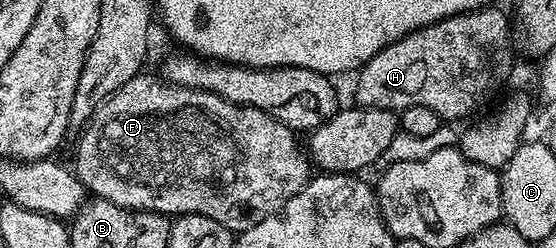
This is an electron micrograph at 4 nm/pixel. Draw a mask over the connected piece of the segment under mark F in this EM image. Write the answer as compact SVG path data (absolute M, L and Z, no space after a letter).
M143 72L137 78L128 80L128 84L124 84L111 98L106 99L100 117L91 118L81 134L82 139L79 140L78 147L74 150L72 169L78 175L83 187L93 197L103 198L112 204L123 206L126 210L150 210L153 214L165 214L167 216L180 214L208 216L212 220L224 224L232 232L241 232L252 228L270 214L278 213L282 205L292 196L296 196L296 192L300 192L300 188L304 188L312 177L312 163L307 151L303 147L302 150L298 147L298 142L294 139L297 138L295 131L290 130L271 114L265 114L260 112L258 108L251 106L237 106L220 96L216 96L211 90L189 90L183 86L172 86L161 77L155 76L153 78L149 72Z

